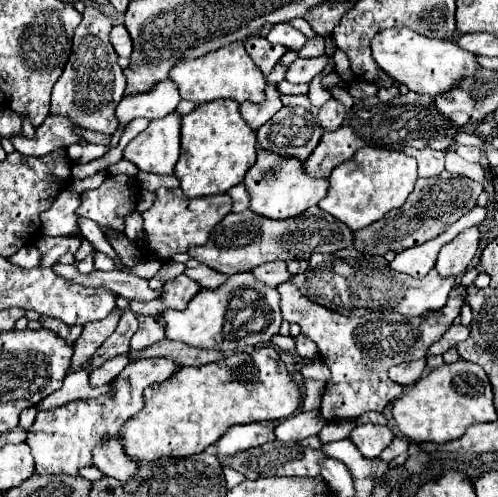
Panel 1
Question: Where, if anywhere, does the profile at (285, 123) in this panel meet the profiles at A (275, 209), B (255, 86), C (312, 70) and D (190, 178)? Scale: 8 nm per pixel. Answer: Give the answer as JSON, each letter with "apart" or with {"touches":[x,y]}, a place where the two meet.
{"A":{"touches":[280,154]},"B":"apart","C":"apart","D":{"touches":[256,139]}}

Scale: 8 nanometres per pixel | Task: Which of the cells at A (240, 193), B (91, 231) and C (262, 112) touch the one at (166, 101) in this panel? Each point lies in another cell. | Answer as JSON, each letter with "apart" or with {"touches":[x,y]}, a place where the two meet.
{"A":"apart","B":"apart","C":"apart"}

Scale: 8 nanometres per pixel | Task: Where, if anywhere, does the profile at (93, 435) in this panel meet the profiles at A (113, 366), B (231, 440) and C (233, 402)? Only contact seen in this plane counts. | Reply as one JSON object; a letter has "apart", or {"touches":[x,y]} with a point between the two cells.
{"A":{"touches":[121,371]},"B":"apart","C":{"touches":[143,400]}}

